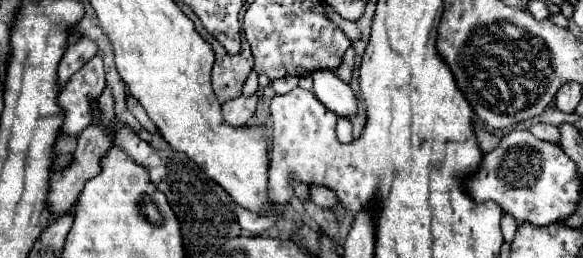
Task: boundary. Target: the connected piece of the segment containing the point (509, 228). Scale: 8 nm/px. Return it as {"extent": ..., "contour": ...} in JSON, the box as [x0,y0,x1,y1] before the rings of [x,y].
{"extent":[501,214,517,242],"contour":[[[505,214],[505,216],[507,218],[503,218],[503,222],[501,222],[501,230],[503,230],[503,238],[507,242],[511,242],[513,240],[513,234],[517,230],[517,222],[515,222],[515,218],[511,214]]]}

